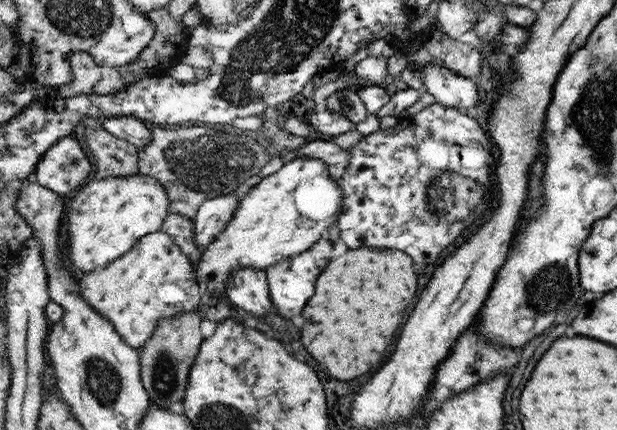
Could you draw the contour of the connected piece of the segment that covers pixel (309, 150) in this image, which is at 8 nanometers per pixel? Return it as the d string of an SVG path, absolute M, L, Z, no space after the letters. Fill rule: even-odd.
M312 140L296 151L296 157L300 159L302 157L312 157L312 159L324 161L328 165L331 177L337 179L342 177L348 169L350 150L342 149L334 143L334 140Z

